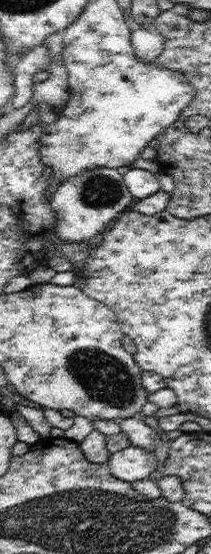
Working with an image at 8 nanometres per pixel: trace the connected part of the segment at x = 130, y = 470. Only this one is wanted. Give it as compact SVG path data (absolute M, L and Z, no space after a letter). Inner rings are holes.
M132 444L123 450L110 453L107 463L117 478L131 484L135 480L149 478L157 469L155 452L144 451Z

